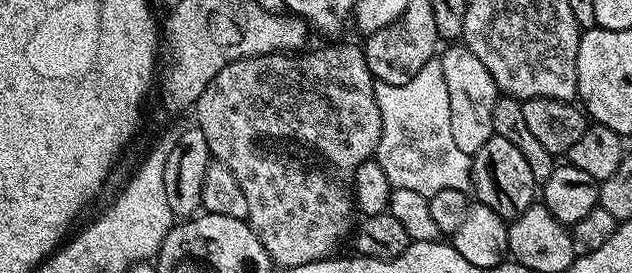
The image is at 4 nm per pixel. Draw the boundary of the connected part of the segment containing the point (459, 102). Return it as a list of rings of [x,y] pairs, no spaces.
[[[453,42],[446,48],[449,49],[445,53],[442,51],[439,59],[444,81],[447,82],[452,137],[461,150],[472,154],[481,149],[483,142],[495,135],[491,110],[495,110],[499,89],[487,66],[483,66],[483,62],[479,62],[479,58],[475,58],[475,54],[471,54],[471,50],[464,43]]]

